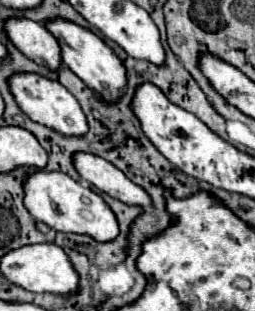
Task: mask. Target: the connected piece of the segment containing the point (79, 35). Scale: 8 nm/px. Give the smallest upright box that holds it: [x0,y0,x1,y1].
[42,17,126,103]

